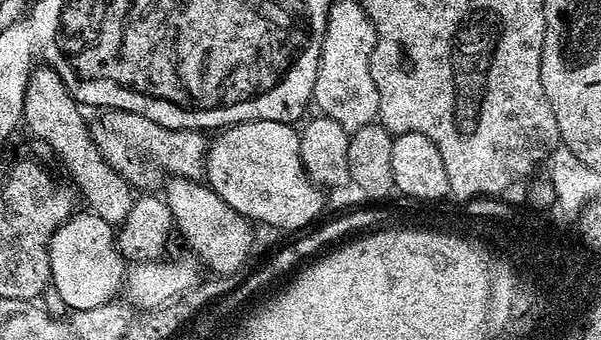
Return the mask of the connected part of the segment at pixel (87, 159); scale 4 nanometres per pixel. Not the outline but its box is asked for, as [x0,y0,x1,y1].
[23,65,136,227]

